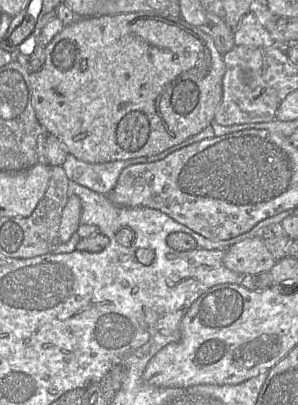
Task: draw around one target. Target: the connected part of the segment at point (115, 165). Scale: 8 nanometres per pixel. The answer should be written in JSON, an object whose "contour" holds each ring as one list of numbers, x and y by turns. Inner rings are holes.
{"contour":[[68,153,61,165,69,180,108,195,118,181,120,172,134,164,147,163,147,157,116,160,104,163,88,163]]}

